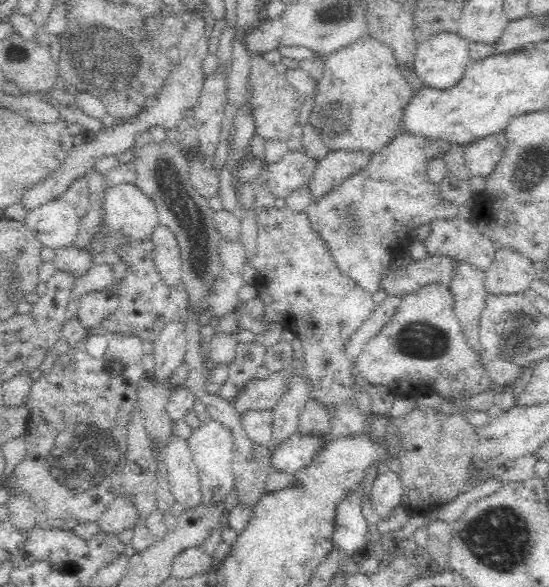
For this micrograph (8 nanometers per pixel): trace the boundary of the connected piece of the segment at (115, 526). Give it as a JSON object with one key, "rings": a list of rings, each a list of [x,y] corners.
{"rings":[[[120,496],[109,504],[104,513],[99,515],[96,523],[104,534],[117,535],[121,530],[132,528],[137,520],[137,512],[130,499]]]}

